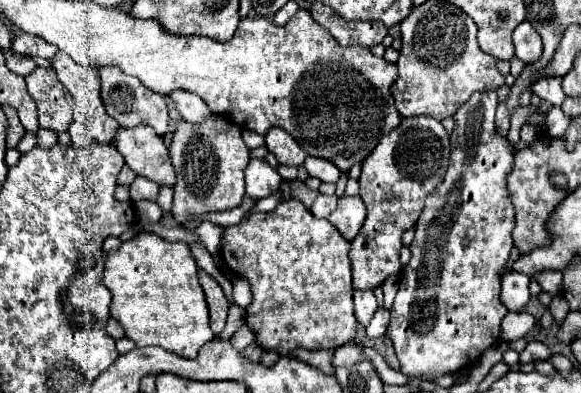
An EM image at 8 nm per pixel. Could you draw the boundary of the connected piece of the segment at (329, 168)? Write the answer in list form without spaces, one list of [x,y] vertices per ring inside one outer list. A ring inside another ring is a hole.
[[[307,157],[305,169],[311,177],[317,177],[319,181],[329,181],[329,183],[335,183],[337,177],[341,175],[341,171],[331,161],[319,159],[319,157]]]

